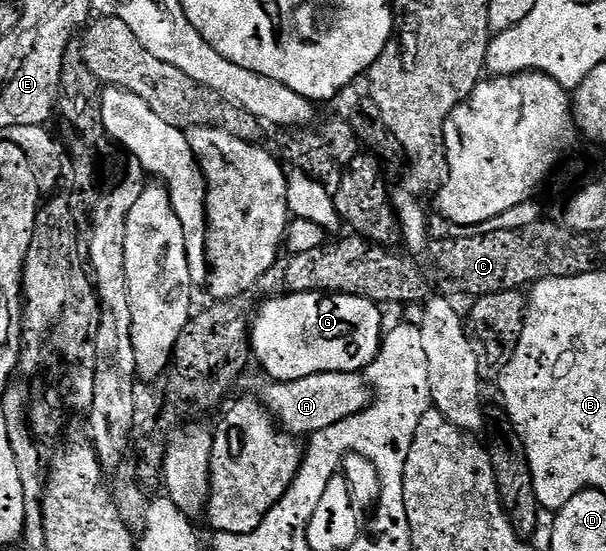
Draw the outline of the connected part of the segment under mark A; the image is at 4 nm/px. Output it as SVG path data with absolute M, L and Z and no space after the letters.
M322 372L314 376L302 376L293 382L267 383L262 401L269 414L287 433L293 436L311 436L362 412L372 405L373 391L363 382L359 373Z

